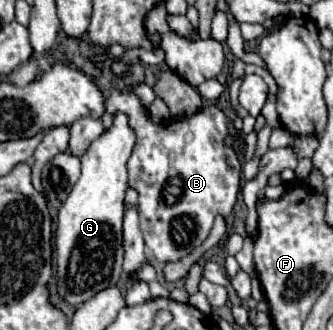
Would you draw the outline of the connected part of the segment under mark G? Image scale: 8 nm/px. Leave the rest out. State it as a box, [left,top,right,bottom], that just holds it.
[57,117,135,305]

